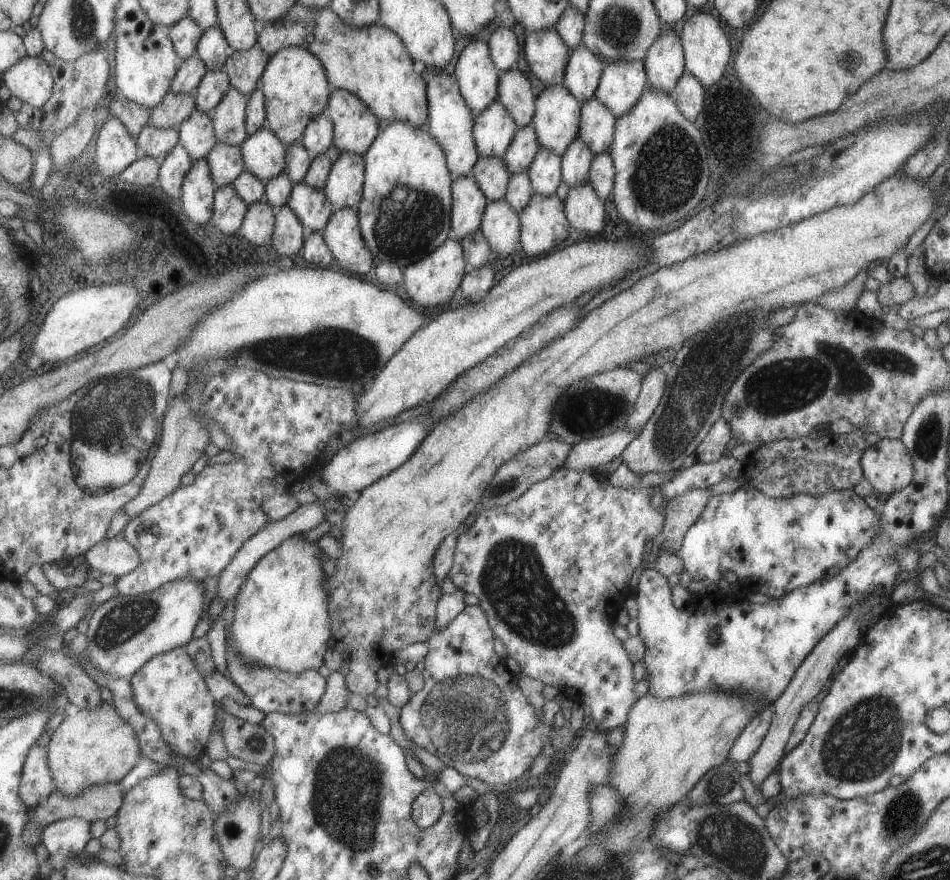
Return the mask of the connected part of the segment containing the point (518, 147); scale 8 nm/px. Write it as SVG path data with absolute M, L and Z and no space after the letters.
M532 123L517 128L501 157L510 174L521 172L523 169L527 170L539 147Z

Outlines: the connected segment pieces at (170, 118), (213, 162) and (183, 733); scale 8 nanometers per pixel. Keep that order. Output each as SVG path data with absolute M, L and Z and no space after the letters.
M169 90L150 110L149 123L157 128L176 127L196 109L191 93L174 93Z
M216 141L204 156L213 184L218 189L231 185L234 178L244 169L240 147Z
M185 647L174 648L156 654L144 662L129 677L133 698L138 709L148 714L159 727L163 740L169 745L170 751L186 759L197 759L200 752L205 752L205 741L215 717L215 700L203 683L202 674L195 668Z

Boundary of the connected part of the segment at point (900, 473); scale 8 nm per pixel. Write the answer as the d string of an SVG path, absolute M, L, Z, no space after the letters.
M878 439L862 452L859 464L872 490L888 496L907 486L913 476L911 455L897 439Z

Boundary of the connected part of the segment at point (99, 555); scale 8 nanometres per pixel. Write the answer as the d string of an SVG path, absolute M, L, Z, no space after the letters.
M105 537L101 542L96 542L85 554L84 560L90 568L96 568L101 574L110 574L114 577L120 577L131 572L139 563L139 552L135 550L125 539L119 540L115 537L108 539Z

